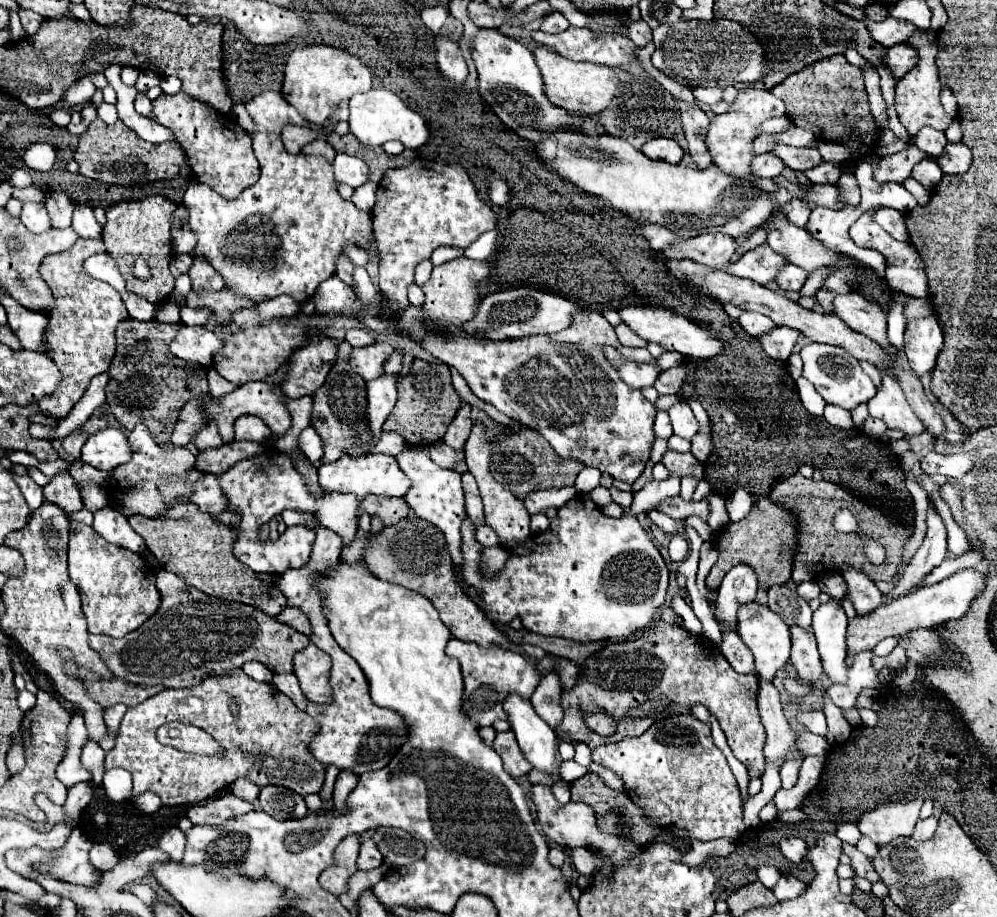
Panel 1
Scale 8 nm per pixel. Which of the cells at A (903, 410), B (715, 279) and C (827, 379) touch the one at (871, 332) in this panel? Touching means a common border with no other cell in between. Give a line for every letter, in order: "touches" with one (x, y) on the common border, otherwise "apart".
A: apart
B: touches (862, 333)
C: apart

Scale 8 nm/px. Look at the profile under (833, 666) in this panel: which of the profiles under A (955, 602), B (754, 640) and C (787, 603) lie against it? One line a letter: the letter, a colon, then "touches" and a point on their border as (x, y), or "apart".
A: touches (845, 638)
B: apart
C: touches (811, 619)

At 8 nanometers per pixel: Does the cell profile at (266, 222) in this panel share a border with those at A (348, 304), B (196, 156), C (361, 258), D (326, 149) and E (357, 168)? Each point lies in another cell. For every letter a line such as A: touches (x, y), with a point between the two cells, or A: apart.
A: touches (323, 281)
B: touches (243, 189)
C: touches (353, 246)
D: touches (317, 155)
E: touches (333, 173)

